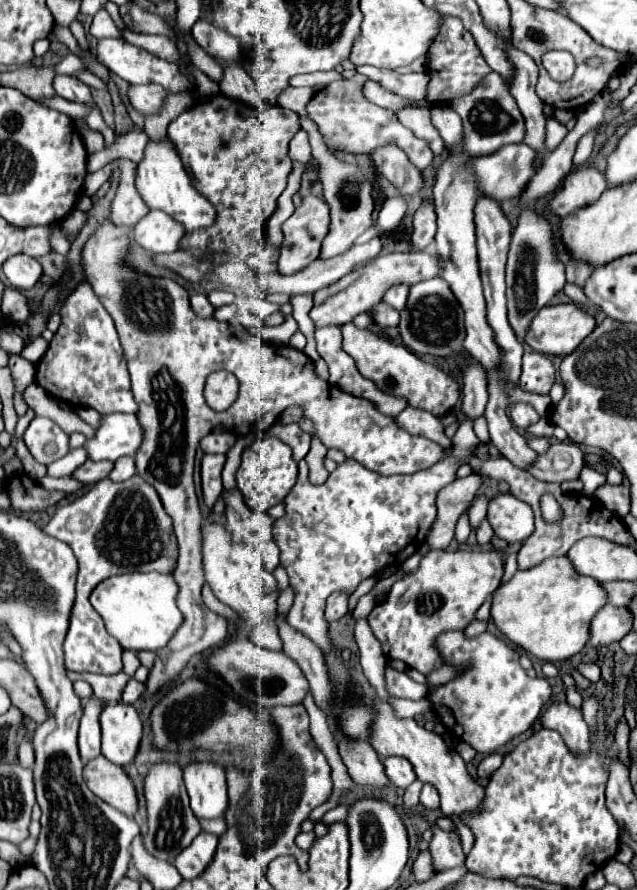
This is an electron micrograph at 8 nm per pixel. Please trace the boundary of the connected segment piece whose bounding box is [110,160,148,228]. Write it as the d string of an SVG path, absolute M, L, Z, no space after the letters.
M116 160L110 166L118 166L122 176L120 176L120 186L116 192L116 198L112 202L112 222L118 226L134 228L142 216L148 214L148 206L140 198L140 194L134 188L134 176L136 176L136 164L130 160Z

